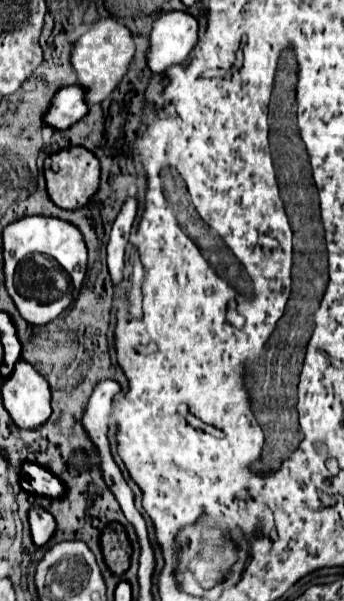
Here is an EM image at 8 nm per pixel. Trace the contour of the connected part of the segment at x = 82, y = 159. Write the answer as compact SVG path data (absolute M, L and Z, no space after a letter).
M68 147L44 161L44 177L50 199L60 209L76 209L88 205L92 195L96 195L96 187L100 187L100 163L94 153L86 147Z

